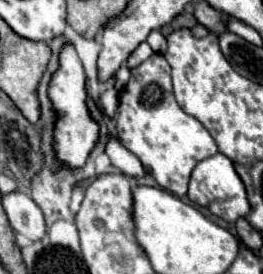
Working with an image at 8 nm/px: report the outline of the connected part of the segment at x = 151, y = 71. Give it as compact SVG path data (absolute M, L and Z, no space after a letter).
M158 53L132 69L126 91L120 97L116 133L120 143L142 161L146 173L150 173L162 189L168 189L178 197L186 195L188 179L196 163L218 153L218 147L204 125L186 115L176 103L170 81L170 65Z

